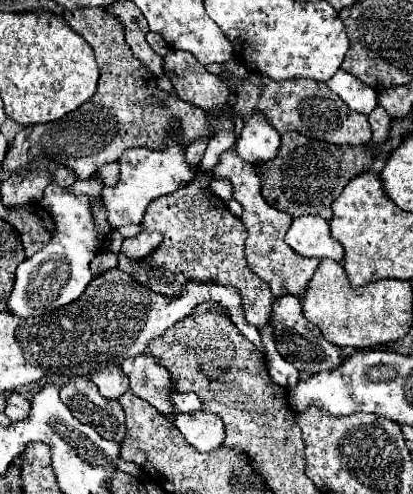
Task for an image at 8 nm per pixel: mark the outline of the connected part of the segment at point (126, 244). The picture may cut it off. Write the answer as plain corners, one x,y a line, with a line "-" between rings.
156,231
140,233
140,235
132,237
132,239
124,239
122,241
122,253
132,257
132,259
142,259
148,253
152,253
158,247
160,241
162,241
162,235
156,233

